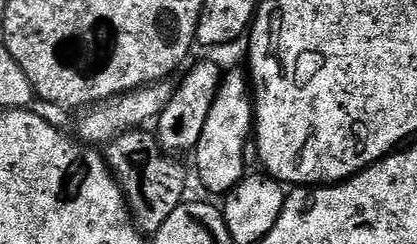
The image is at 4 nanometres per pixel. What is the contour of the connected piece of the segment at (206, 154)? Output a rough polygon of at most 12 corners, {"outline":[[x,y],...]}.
{"outline":[[225,75],[192,151],[198,178],[225,196],[247,177],[254,96]]}

